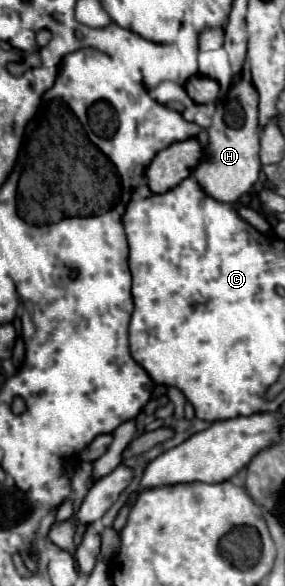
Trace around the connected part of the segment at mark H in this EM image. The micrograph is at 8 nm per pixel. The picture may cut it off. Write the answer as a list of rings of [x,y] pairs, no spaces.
[[[237,78],[233,84],[233,94],[237,98],[237,102],[243,108],[245,114],[245,122],[239,128],[229,126],[225,120],[215,120],[209,128],[209,140],[205,146],[205,154],[207,160],[201,162],[195,172],[193,178],[197,180],[197,184],[201,186],[201,190],[215,198],[217,202],[223,204],[237,204],[243,196],[247,196],[253,190],[253,184],[259,178],[261,172],[261,162],[259,162],[259,124],[257,124],[257,90],[253,88],[253,84],[245,82],[243,78]]]

